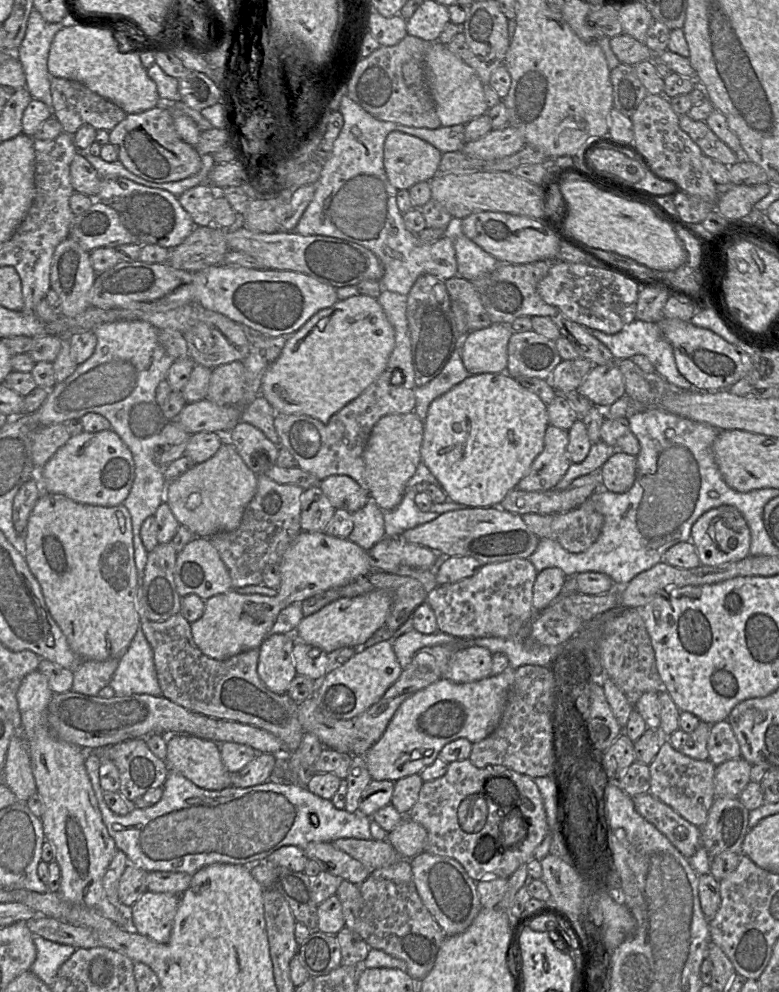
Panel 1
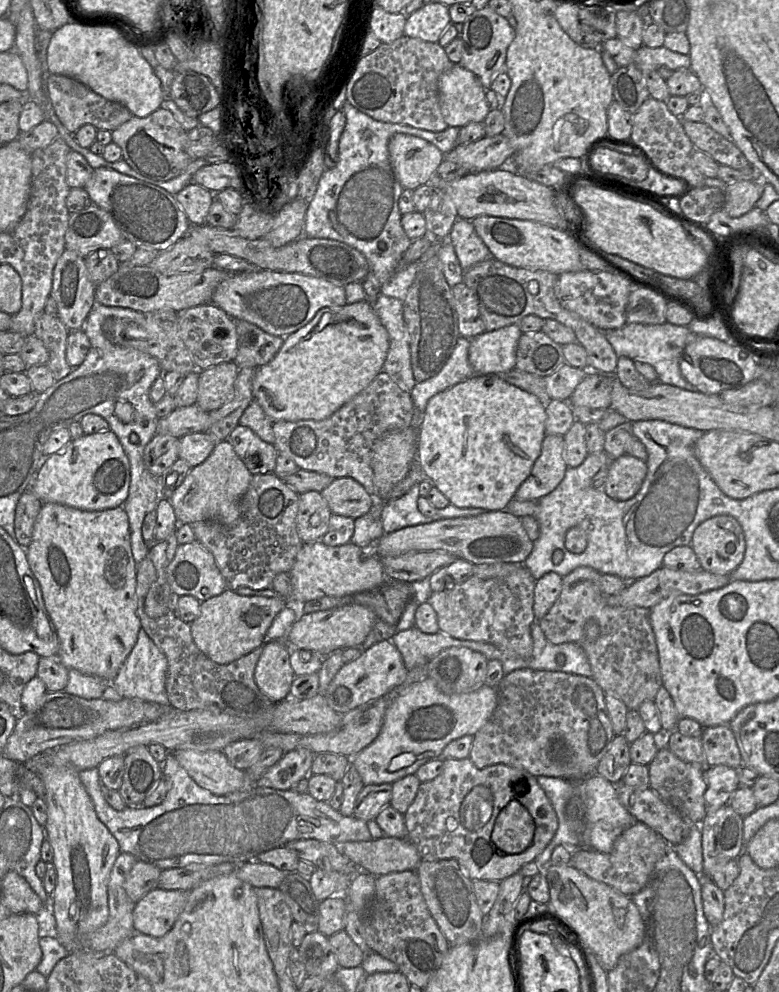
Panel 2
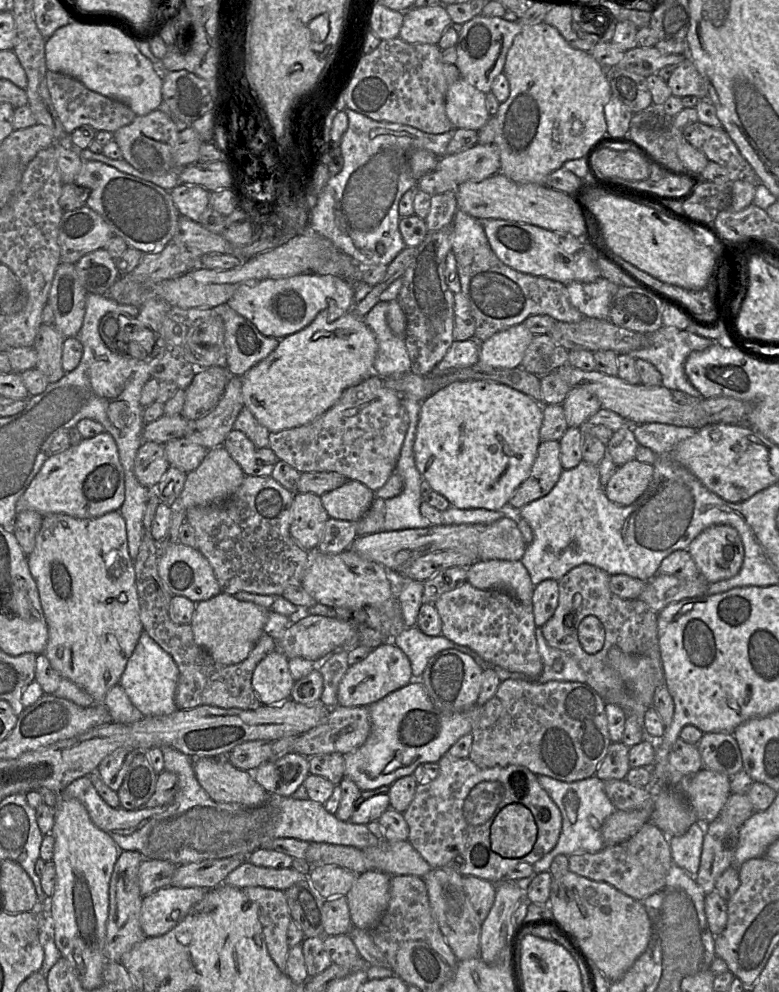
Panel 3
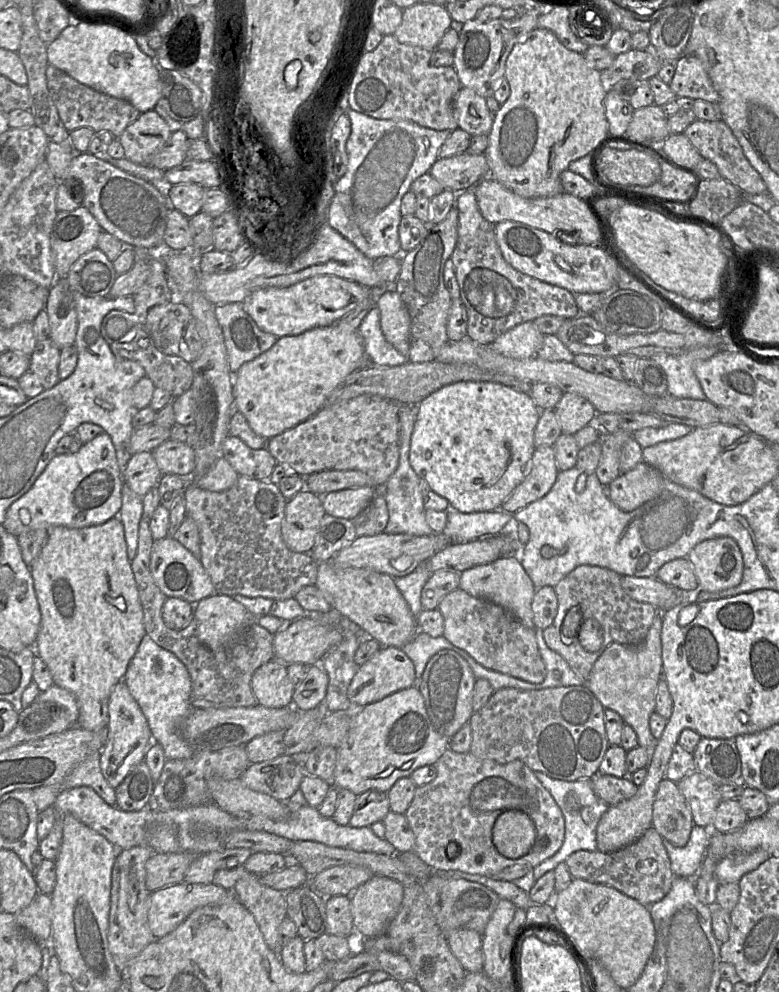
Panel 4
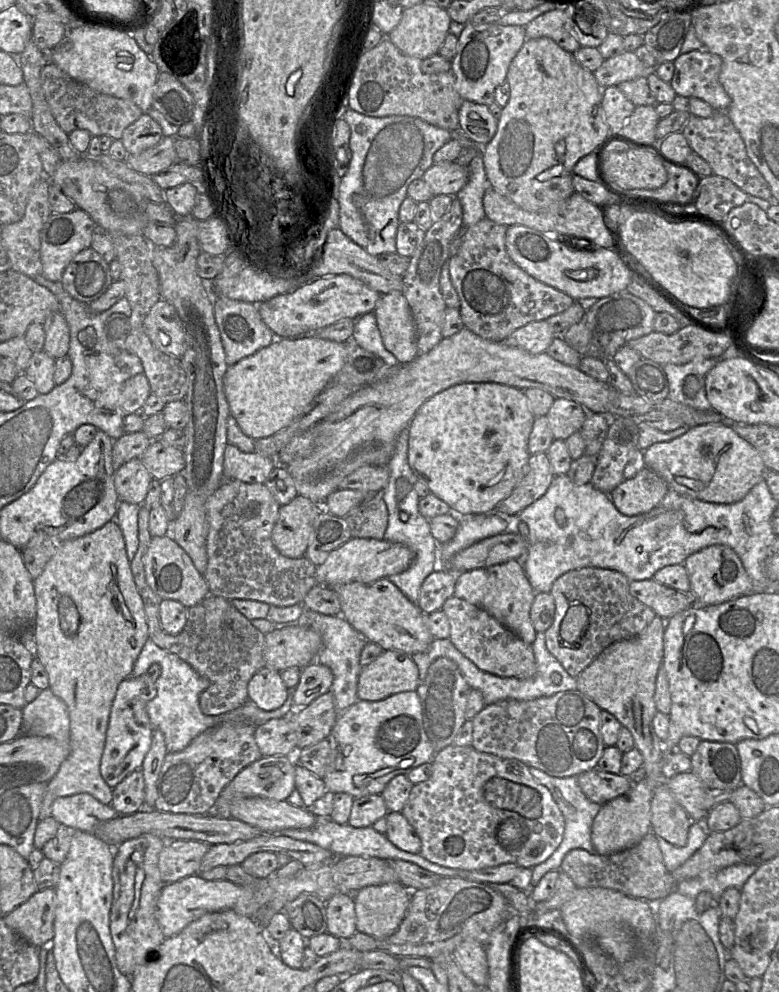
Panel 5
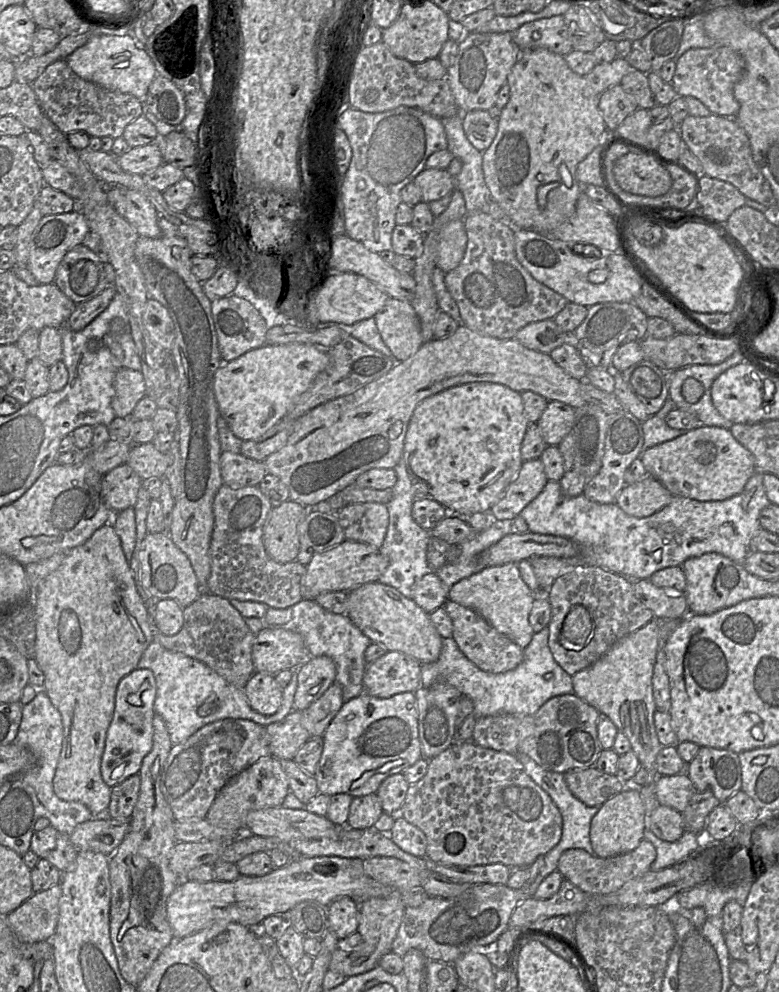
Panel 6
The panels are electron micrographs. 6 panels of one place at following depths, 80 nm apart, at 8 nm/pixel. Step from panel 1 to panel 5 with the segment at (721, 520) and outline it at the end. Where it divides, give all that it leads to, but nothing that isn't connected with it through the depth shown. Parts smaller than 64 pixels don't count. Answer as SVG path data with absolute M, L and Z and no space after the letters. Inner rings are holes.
M712 545L690 555L683 563L690 580L692 604L712 606L754 592L754 584L737 553L725 545Z

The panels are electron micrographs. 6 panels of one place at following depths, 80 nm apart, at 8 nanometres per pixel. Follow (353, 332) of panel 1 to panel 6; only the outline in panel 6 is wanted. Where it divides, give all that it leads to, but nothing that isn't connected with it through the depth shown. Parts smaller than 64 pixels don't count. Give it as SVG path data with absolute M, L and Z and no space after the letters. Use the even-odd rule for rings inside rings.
M301 343L264 344L230 362L223 362L215 372L213 381L220 415L227 421L233 434L242 441L258 439L287 415L295 399L310 387L315 377L326 368L328 363L329 356L325 349Z

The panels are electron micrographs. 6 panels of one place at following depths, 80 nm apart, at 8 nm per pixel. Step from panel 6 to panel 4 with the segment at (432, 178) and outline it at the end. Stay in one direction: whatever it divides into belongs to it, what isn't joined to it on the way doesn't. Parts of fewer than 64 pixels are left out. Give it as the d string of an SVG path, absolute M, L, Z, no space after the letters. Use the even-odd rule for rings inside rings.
M462 153L448 158L438 158L429 173L445 189L461 193L488 177L490 170L485 154Z

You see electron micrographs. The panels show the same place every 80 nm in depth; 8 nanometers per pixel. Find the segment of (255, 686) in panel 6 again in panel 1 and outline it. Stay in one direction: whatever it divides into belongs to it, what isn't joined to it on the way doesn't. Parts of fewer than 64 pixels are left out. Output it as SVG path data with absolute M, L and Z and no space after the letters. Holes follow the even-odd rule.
M293 634L266 637L259 647L257 672L268 689L284 694L297 675L293 659L296 638Z

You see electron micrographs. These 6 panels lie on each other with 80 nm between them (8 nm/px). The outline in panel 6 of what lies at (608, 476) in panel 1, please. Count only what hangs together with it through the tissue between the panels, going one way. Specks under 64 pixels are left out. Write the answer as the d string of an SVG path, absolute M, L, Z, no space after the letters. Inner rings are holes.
M646 475L626 485L617 496L616 504L629 516L645 518L669 505L673 497L659 480Z

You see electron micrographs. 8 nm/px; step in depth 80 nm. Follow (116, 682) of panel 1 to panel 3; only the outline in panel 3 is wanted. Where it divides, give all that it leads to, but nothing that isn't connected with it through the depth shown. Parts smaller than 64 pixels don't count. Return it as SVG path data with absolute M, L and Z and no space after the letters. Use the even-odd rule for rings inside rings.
M143 630L121 675L119 685L143 716L168 715L178 710L175 703L178 677L179 670L171 655Z

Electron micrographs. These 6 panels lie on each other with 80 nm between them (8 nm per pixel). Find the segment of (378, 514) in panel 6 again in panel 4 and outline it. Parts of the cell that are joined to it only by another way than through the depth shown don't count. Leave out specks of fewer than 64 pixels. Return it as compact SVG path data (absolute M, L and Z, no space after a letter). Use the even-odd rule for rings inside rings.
M376 494L369 505L351 520L357 537L374 536L383 533L389 519L386 500L382 494Z

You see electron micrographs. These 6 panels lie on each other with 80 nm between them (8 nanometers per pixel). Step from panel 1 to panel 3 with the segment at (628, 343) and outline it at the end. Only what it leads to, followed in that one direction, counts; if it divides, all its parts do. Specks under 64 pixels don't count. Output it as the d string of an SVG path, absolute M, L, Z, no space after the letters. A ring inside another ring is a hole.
M664 325L653 333L644 334L649 338L649 347L631 351L629 355L635 359L643 359L652 363L661 373L664 387L685 392L696 398L702 398L701 393L688 380L684 371L684 364L691 352L703 351L711 345L717 344L716 341L698 336L687 330Z

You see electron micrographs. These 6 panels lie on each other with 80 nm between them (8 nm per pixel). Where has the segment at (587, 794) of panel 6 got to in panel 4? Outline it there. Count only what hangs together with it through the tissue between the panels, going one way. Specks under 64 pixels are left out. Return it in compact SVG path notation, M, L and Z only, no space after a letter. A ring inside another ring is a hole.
M597 773L589 779L597 797L609 806L630 799L638 790L638 787L630 780L629 776L617 778Z

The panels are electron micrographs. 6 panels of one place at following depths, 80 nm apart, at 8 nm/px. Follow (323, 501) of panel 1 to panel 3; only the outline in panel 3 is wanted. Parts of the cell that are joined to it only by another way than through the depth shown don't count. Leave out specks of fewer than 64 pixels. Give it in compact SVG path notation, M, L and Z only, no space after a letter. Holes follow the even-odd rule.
M295 493L292 504L290 534L308 552L316 551L329 515L321 497L313 493Z

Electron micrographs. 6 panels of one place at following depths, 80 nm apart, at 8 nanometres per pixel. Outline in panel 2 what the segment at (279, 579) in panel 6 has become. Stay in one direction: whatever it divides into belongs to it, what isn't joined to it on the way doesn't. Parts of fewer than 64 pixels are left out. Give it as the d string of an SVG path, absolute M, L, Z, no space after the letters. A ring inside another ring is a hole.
M273 472L252 475L249 487L241 498L239 518L235 524L227 526L207 520L190 524L196 541L214 556L227 589L271 589L277 574L290 572L304 544L296 529L299 496Z

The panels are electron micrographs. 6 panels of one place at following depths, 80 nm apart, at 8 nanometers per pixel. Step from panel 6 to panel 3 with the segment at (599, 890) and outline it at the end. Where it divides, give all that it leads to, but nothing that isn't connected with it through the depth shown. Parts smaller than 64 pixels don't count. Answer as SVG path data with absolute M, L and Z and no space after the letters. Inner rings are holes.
M652 822L643 825L636 834L622 843L605 846L596 853L574 853L568 857L570 871L597 882L606 882L638 901L643 901L665 886L666 877L673 864L668 837Z

